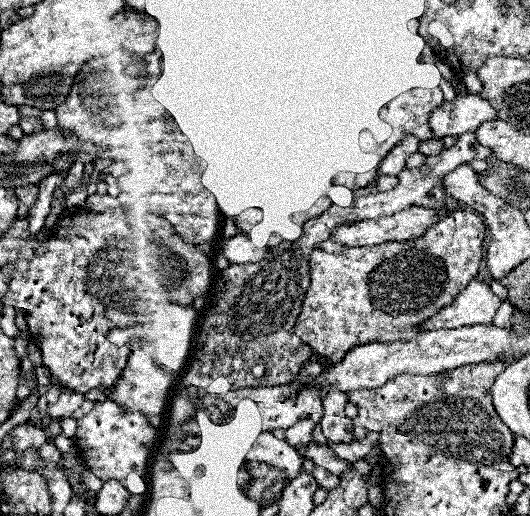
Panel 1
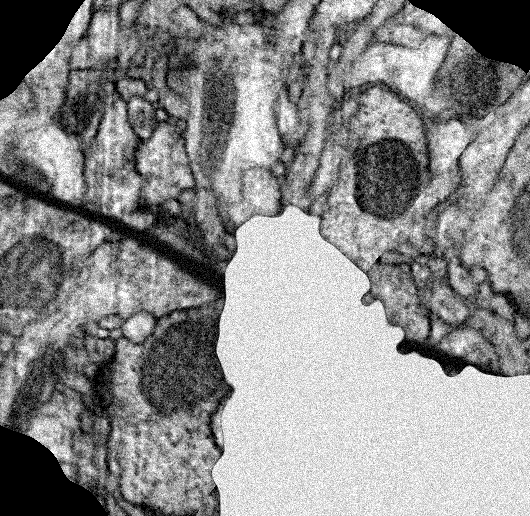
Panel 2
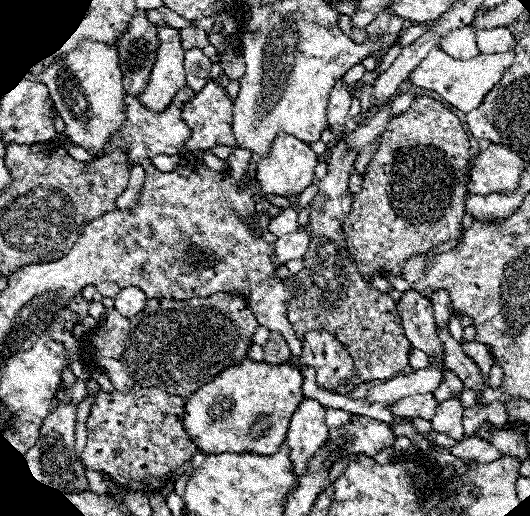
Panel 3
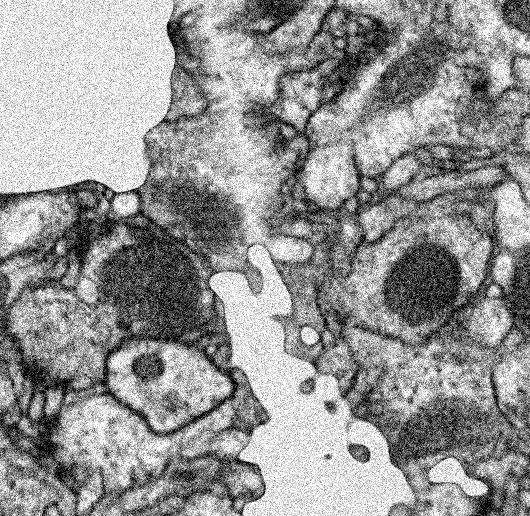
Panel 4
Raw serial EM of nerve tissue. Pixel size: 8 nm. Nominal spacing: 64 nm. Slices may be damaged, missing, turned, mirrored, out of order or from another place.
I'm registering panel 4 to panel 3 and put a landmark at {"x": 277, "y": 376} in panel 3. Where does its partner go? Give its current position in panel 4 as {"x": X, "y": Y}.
{"x": 212, "y": 375}

